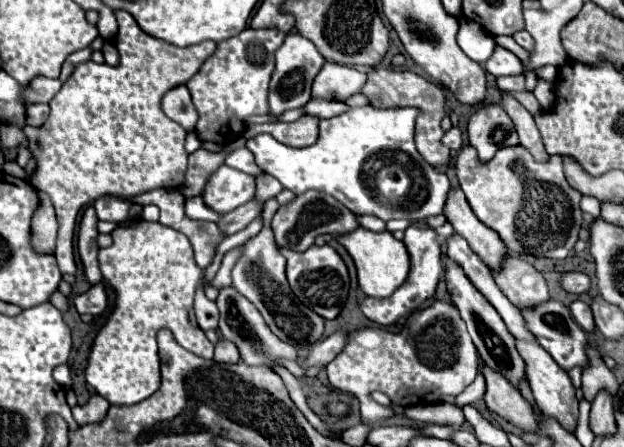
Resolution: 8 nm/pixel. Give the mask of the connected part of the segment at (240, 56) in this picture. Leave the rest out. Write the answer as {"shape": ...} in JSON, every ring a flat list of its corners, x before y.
{"shape":[[246,27,236,37,218,43,216,51,186,83,200,115,196,123,196,135,200,141,228,145,244,133,246,117,268,113,268,83,274,71,274,53,284,43,284,37,286,35,278,29]]}

